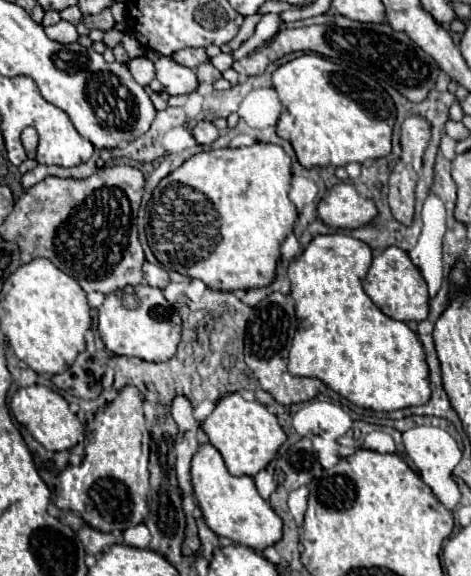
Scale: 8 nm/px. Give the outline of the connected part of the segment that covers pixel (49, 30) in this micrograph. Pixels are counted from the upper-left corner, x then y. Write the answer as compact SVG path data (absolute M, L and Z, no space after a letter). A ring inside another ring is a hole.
M60 20L58 24L52 24L52 26L46 26L44 32L48 34L48 38L60 42L60 44L70 44L70 42L76 42L78 40L78 32L76 32L76 26L66 22L66 20Z

